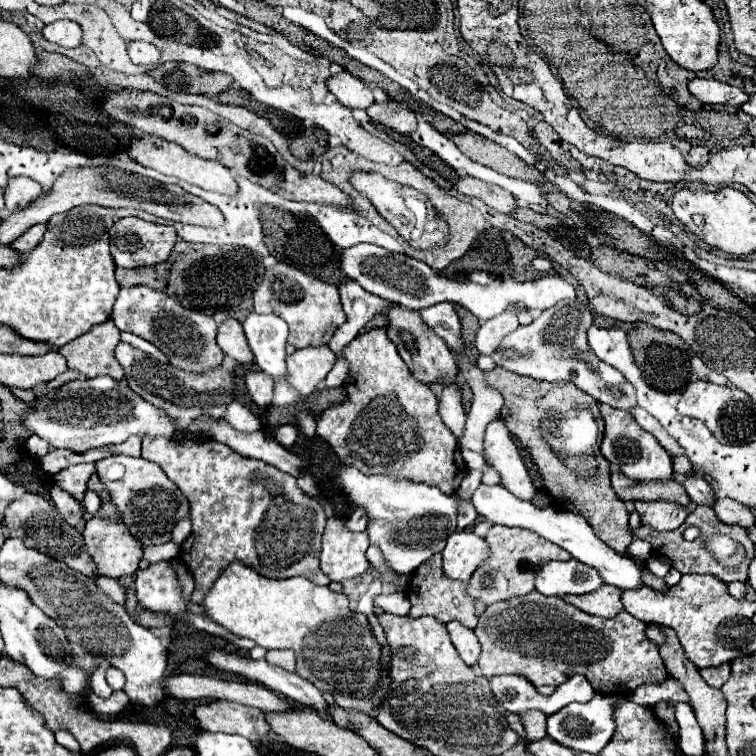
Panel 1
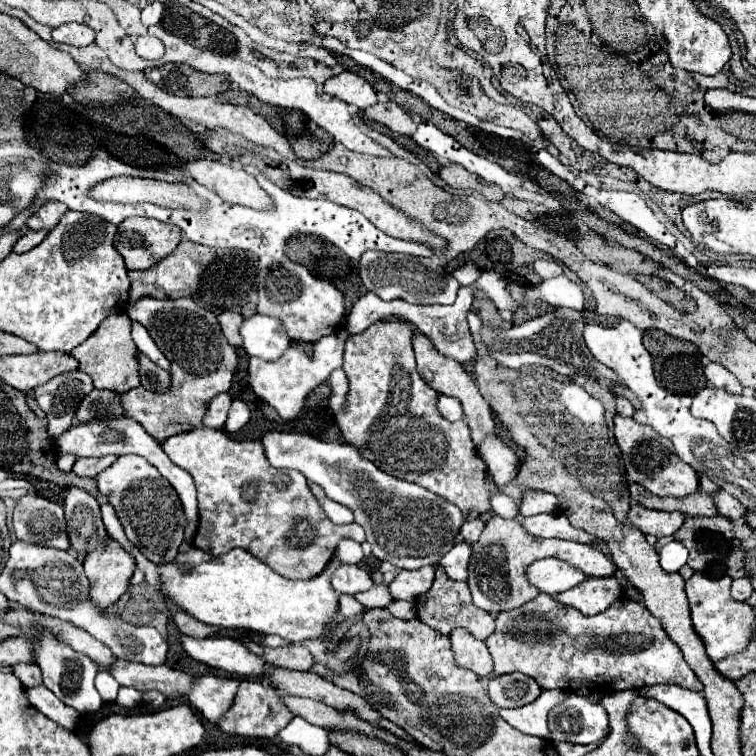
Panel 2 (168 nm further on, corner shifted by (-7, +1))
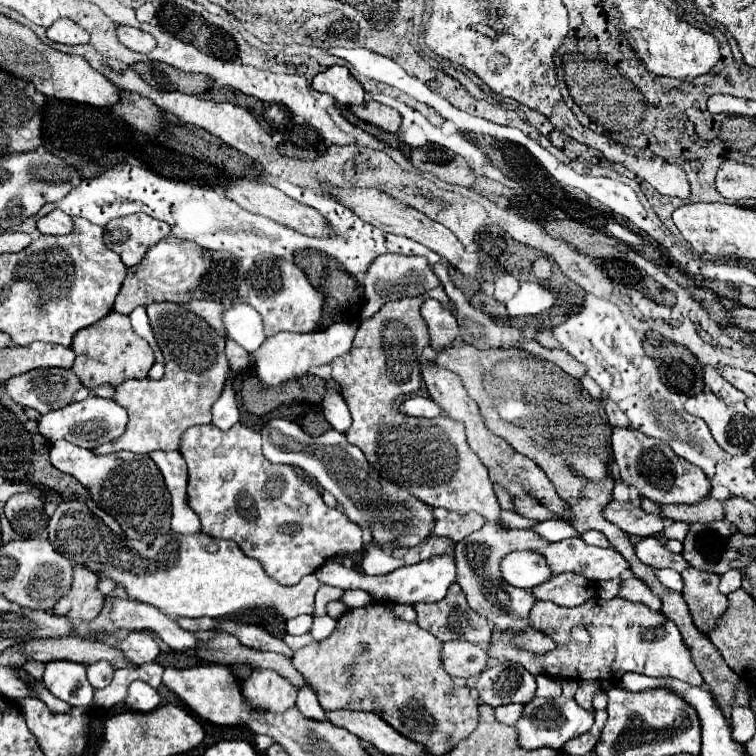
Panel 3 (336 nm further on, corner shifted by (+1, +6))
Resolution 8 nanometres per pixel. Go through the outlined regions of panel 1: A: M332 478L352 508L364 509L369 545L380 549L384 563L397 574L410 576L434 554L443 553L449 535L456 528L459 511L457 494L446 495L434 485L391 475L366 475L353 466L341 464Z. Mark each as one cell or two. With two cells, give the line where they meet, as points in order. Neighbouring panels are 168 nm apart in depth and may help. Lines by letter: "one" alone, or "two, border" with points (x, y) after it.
A: one

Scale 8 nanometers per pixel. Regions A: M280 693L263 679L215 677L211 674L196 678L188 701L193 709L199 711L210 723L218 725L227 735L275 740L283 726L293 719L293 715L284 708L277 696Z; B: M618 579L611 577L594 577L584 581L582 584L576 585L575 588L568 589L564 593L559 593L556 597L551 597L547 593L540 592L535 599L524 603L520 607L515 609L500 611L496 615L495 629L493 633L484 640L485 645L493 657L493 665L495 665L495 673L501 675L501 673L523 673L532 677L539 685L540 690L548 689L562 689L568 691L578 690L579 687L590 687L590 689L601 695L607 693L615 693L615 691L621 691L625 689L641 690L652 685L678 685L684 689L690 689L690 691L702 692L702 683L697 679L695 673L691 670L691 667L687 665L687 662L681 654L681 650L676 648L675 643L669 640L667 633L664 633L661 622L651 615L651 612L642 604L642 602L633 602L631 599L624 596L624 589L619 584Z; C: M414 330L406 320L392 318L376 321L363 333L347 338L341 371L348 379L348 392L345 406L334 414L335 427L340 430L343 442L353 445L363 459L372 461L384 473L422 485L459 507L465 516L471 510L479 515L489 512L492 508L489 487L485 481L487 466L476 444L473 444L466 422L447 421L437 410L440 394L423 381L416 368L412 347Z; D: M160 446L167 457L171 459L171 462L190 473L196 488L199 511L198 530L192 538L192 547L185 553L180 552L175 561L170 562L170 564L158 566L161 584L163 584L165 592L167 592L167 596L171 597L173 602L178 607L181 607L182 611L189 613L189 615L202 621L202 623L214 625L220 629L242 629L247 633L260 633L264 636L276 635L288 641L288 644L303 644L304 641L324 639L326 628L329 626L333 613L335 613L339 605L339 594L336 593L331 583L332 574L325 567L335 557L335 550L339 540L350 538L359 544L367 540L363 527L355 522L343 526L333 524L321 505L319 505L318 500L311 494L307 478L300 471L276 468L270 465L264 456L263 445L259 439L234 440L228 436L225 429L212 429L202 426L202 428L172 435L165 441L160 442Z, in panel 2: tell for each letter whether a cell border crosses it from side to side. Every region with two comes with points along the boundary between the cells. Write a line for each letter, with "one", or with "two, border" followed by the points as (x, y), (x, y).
A: two, border (241, 679), (232, 702), (216, 721), (216, 724)
B: two, border (623, 596), (601, 612), (592, 615), (584, 614), (574, 606), (569, 606), (554, 598)
C: one
D: two, border (192, 546), (215, 556), (235, 547), (243, 548), (287, 578), (310, 578), (325, 569)

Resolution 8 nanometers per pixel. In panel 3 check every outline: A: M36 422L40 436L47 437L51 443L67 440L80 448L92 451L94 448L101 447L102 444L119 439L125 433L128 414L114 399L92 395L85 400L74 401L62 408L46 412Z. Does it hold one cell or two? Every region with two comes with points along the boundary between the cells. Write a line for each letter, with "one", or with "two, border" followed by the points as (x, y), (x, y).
A: one

